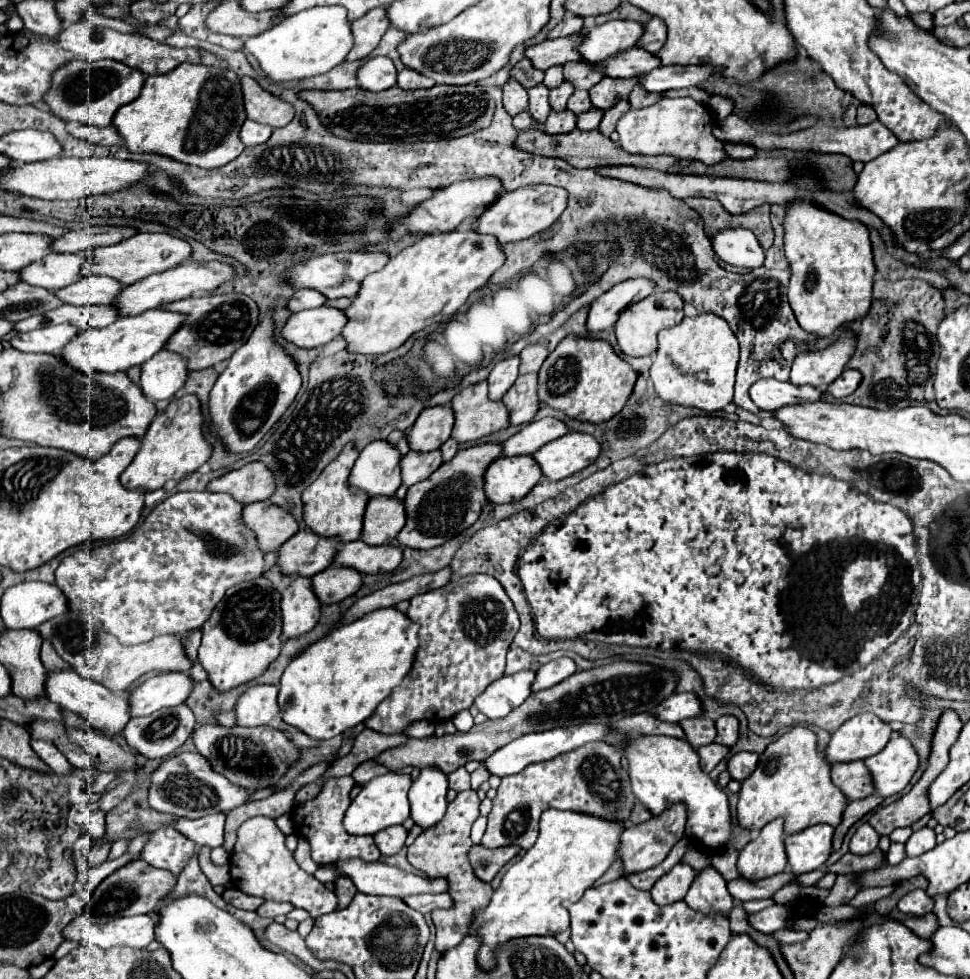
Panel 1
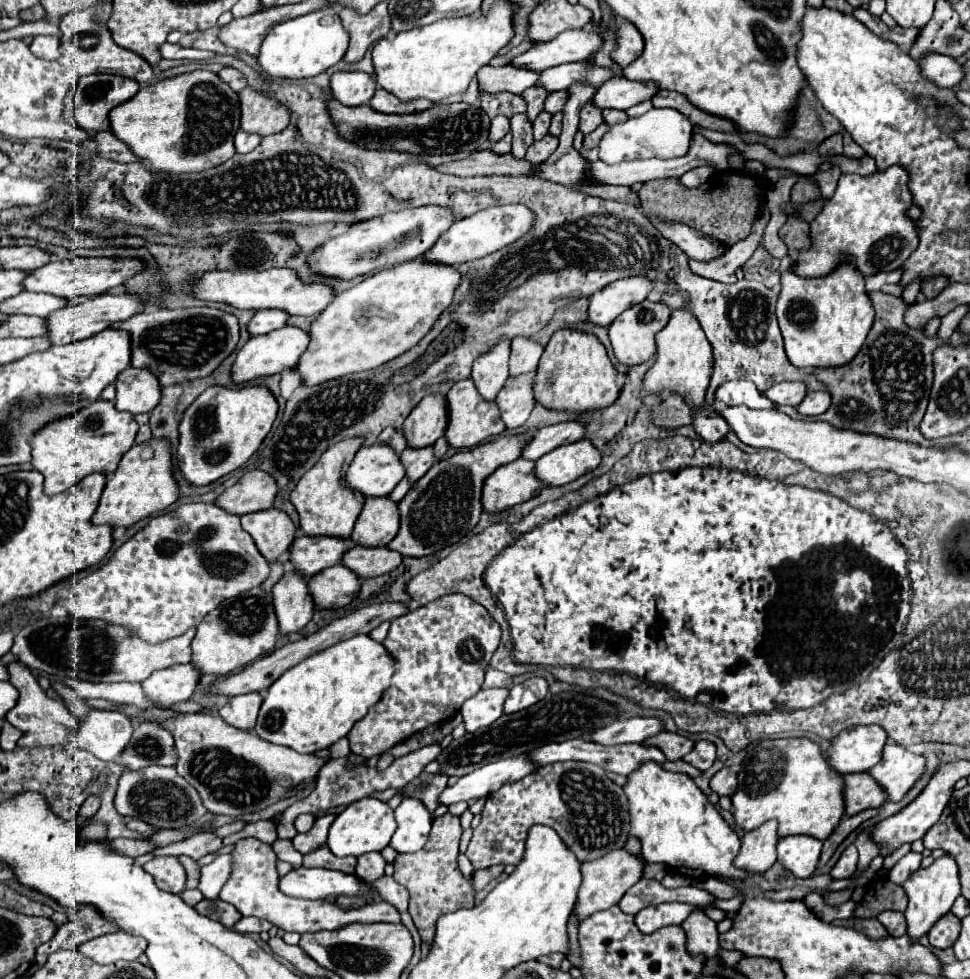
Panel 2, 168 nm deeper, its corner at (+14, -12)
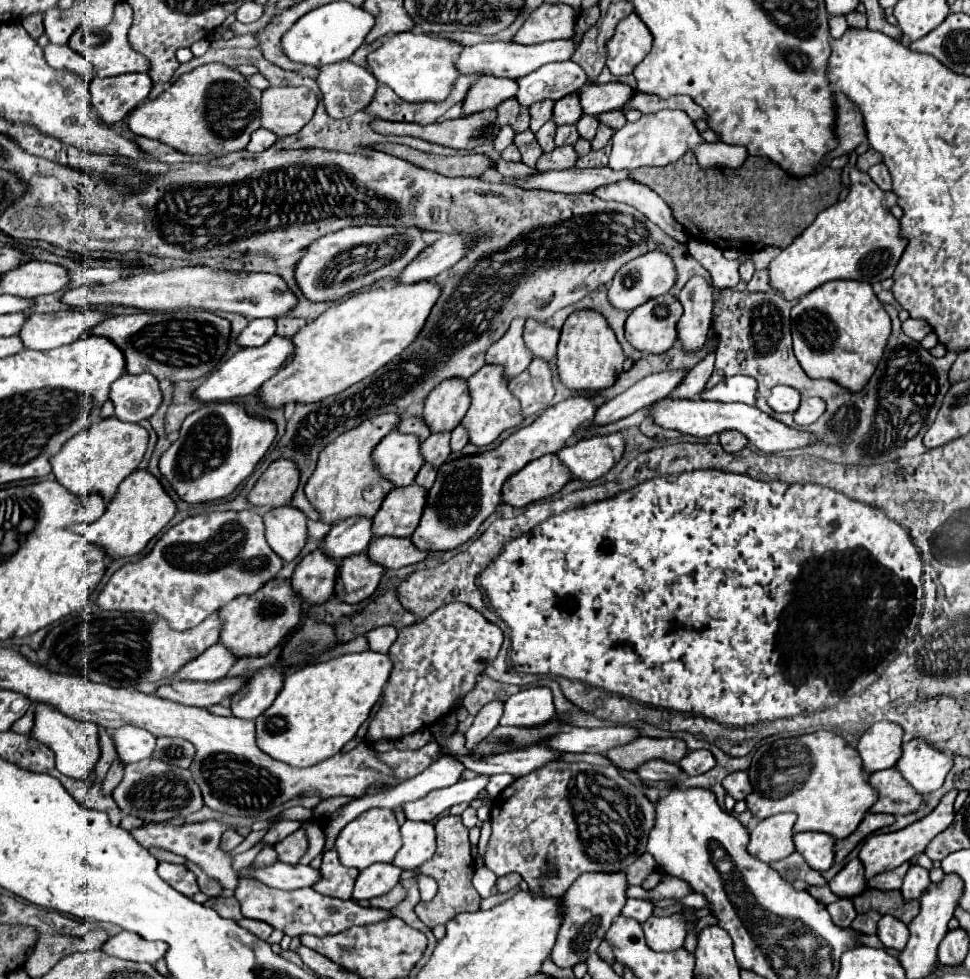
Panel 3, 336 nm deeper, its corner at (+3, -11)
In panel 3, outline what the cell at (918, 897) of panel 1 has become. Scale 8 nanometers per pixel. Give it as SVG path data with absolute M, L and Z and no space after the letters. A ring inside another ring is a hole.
M882 916L878 922L878 938L884 944L884 948L902 950L908 942L908 926L894 916Z

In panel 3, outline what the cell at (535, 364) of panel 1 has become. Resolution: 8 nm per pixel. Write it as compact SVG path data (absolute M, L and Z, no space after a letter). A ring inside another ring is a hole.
M526 320L524 324L524 342L532 350L534 356L540 356L544 360L550 360L556 356L556 346L560 340L560 330L538 322L538 320Z

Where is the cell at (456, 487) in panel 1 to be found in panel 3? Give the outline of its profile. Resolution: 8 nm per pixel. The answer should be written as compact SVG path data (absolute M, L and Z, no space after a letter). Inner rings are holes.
M572 396L544 410L530 426L508 436L498 448L442 464L438 478L428 492L428 506L424 508L422 520L412 534L412 542L420 550L452 550L470 540L478 526L500 504L502 484L528 462L564 448L568 438L572 438L580 426L586 426L594 418L596 408L600 408L604 402L606 400L602 396Z

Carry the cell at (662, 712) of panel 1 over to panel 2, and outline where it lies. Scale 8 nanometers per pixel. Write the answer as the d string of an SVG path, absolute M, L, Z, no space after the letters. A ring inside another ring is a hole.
M631 717L631 719L617 719L613 725L597 729L593 733L593 741L603 745L617 745L617 743L643 743L647 737L653 737L663 731L663 721L659 717Z

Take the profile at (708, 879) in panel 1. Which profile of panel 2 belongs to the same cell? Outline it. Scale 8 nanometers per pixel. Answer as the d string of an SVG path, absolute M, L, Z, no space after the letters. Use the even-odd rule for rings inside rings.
M695 909L683 923L681 927L687 933L687 949L693 955L705 955L713 957L719 951L719 933L717 933L717 923L707 917L703 909Z

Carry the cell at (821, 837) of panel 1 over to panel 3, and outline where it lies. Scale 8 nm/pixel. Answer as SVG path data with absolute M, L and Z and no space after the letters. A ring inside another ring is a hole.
M800 832L794 834L796 850L806 858L810 868L824 872L834 862L834 844L836 838L824 832Z

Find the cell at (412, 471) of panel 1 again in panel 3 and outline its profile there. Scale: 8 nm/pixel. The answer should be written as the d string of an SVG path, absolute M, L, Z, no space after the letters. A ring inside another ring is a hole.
M450 432L430 434L430 438L422 442L422 456L434 468L440 468L450 456Z

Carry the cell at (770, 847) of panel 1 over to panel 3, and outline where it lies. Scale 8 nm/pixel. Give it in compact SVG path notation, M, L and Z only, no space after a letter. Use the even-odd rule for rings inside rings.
M792 812L774 814L770 818L760 820L750 830L748 852L766 864L790 856L794 852L794 842L792 842L794 822L796 814Z

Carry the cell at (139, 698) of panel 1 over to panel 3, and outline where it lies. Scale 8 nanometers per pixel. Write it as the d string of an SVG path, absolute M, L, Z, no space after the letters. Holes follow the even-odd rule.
M214 644L212 648L208 648L208 652L204 652L204 656L200 656L200 660L192 660L192 664L186 664L180 670L180 678L188 678L188 680L196 680L196 682L212 682L212 680L220 680L228 674L228 670L236 664L236 656L224 646L224 644Z

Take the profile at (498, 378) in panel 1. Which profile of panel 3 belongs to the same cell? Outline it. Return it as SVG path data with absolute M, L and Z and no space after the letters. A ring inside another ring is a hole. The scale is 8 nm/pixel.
M514 318L508 332L486 352L486 362L504 366L504 374L508 380L524 372L524 368L528 368L528 364L532 362L532 352L522 340L522 328L524 318Z

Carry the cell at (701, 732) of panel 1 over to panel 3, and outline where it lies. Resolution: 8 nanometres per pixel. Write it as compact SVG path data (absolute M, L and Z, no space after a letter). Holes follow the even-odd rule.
M636 738L630 744L616 746L604 754L616 768L636 772L648 760L660 758L666 762L680 762L686 756L686 744L678 738Z

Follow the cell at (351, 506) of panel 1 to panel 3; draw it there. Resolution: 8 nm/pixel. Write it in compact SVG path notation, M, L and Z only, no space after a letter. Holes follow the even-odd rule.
M386 412L370 420L362 420L352 430L342 432L338 438L334 438L320 452L316 470L304 488L308 500L320 512L320 520L332 524L340 518L348 518L354 514L372 518L378 512L385 494L394 488L394 484L382 478L382 474L376 470L376 464L372 462L372 450L388 432L392 432L398 426L398 422L400 416L394 412Z

